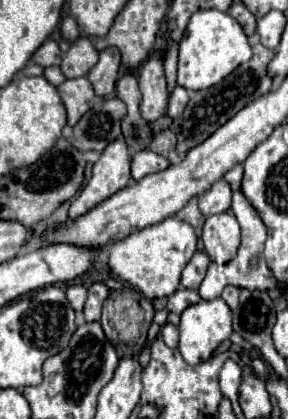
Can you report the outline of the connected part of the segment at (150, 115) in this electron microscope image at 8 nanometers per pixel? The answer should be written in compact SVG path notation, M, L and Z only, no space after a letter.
M152 54L142 66L140 66L140 114L146 122L154 122L160 116L166 114L168 104L168 92L166 92L166 80L164 80L164 68L158 54Z

